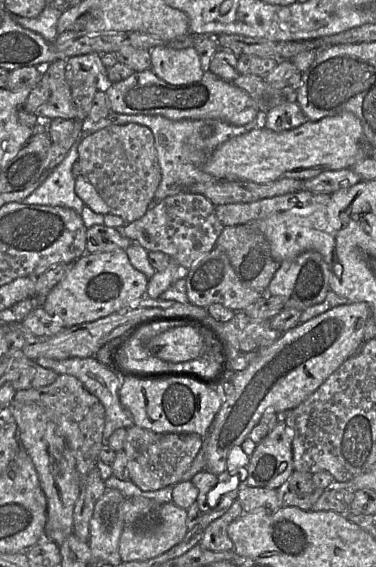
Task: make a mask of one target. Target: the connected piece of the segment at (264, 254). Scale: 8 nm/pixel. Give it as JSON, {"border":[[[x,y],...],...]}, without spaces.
{"border":[[[241,224],[225,227],[217,239],[216,247],[226,253],[237,276],[246,286],[261,293],[267,291],[279,263],[272,257],[266,237],[256,226]]]}

